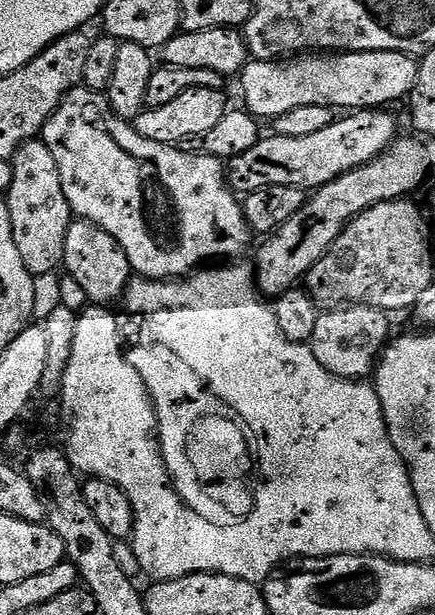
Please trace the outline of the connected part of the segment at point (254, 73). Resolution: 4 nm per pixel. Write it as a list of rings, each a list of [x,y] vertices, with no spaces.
[[[338,52],[296,54],[279,60],[249,59],[238,81],[244,87],[243,107],[257,118],[275,118],[298,110],[298,106],[326,106],[337,110],[380,110],[409,95],[416,81],[417,61],[406,52]]]

